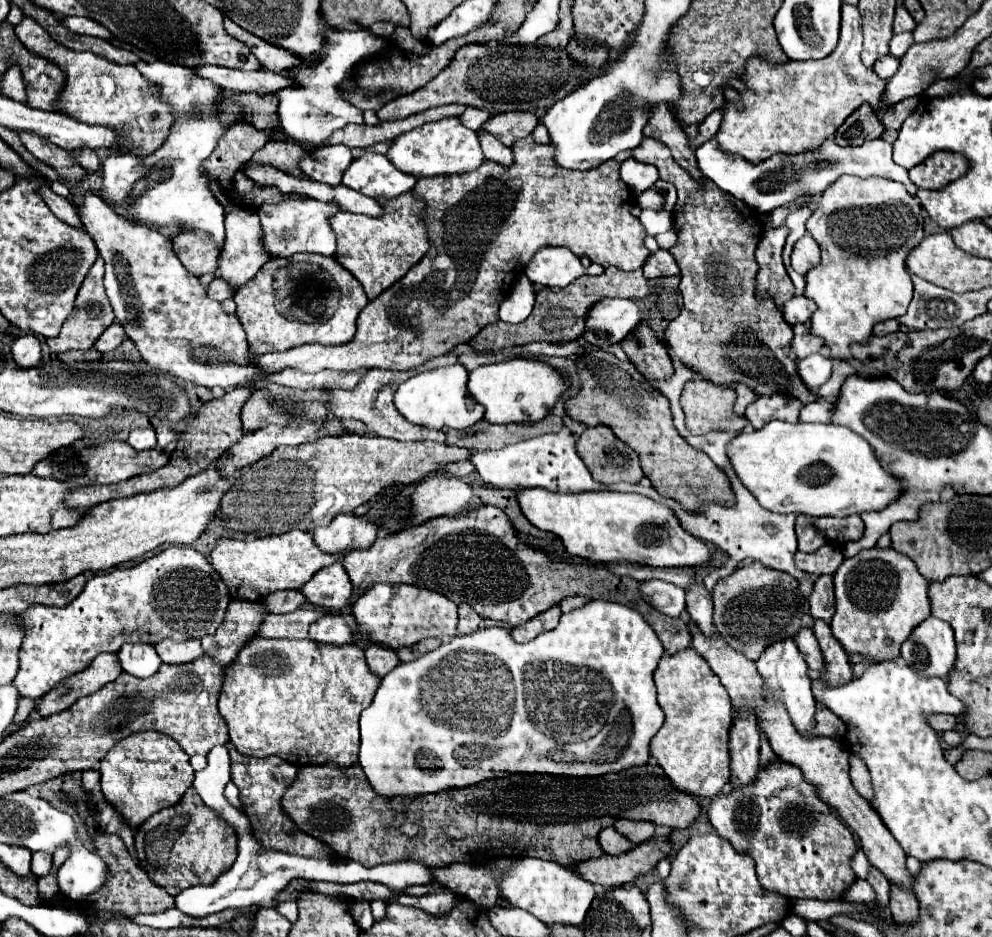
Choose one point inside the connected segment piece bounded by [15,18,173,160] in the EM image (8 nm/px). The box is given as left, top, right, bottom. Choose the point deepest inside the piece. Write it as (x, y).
(127, 98)

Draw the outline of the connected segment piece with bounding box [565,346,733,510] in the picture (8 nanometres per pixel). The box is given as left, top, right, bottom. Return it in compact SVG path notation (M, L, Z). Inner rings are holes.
M591 346L581 356L573 356L579 372L579 392L567 400L565 410L577 422L587 426L605 424L617 438L631 446L639 458L645 476L651 480L657 492L677 500L687 510L697 510L701 500L733 502L733 490L725 472L721 472L709 456L693 450L673 428L673 418L667 398L657 392L647 378L643 378L631 362L619 360L615 354ZM641 400L641 404L635 404Z

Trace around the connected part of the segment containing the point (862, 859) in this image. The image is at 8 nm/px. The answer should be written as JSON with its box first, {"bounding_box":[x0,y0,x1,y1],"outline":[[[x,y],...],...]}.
{"bounding_box":[851,856,871,878],"outline":[[[855,856],[855,858],[851,860],[851,866],[853,866],[857,878],[865,878],[865,876],[869,876],[871,864],[867,862],[867,856]]]}

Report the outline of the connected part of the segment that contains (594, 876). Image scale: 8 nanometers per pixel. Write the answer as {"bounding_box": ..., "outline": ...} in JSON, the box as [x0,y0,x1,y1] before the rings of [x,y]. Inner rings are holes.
{"bounding_box":[577,836,669,886],"outline":[[[655,836],[643,844],[633,846],[621,856],[603,854],[601,858],[579,862],[577,874],[583,876],[587,882],[597,882],[603,886],[621,886],[653,870],[655,864],[669,854],[669,850],[669,838]]]}

